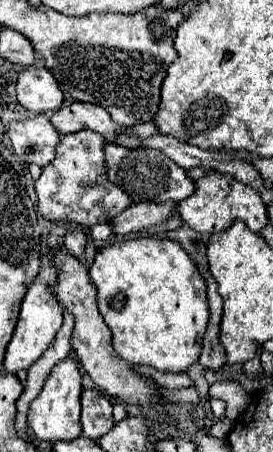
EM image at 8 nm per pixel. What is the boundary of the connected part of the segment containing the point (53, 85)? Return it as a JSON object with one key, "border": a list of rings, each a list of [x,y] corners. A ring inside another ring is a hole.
{"border":[[[31,65],[19,73],[17,79],[17,99],[19,103],[33,113],[57,111],[63,103],[63,93],[55,77],[45,69]]]}

